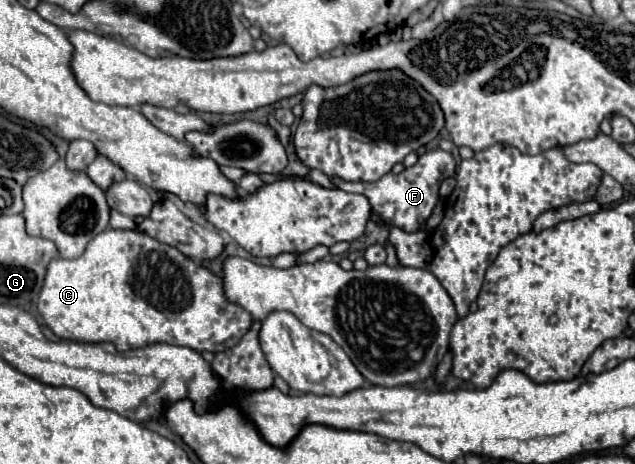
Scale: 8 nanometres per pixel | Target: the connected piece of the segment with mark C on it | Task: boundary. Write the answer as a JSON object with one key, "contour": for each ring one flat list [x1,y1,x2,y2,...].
{"contour":[[105,229,93,237,85,253,77,259,55,257,45,273,45,283,39,293,37,309,47,327,61,339,77,343,109,341,117,351,147,347,151,343,169,343,191,347,195,351,225,351,241,341,249,331,253,317,239,305,225,299,221,279,209,269,197,265,171,245,159,243,141,231]]}

